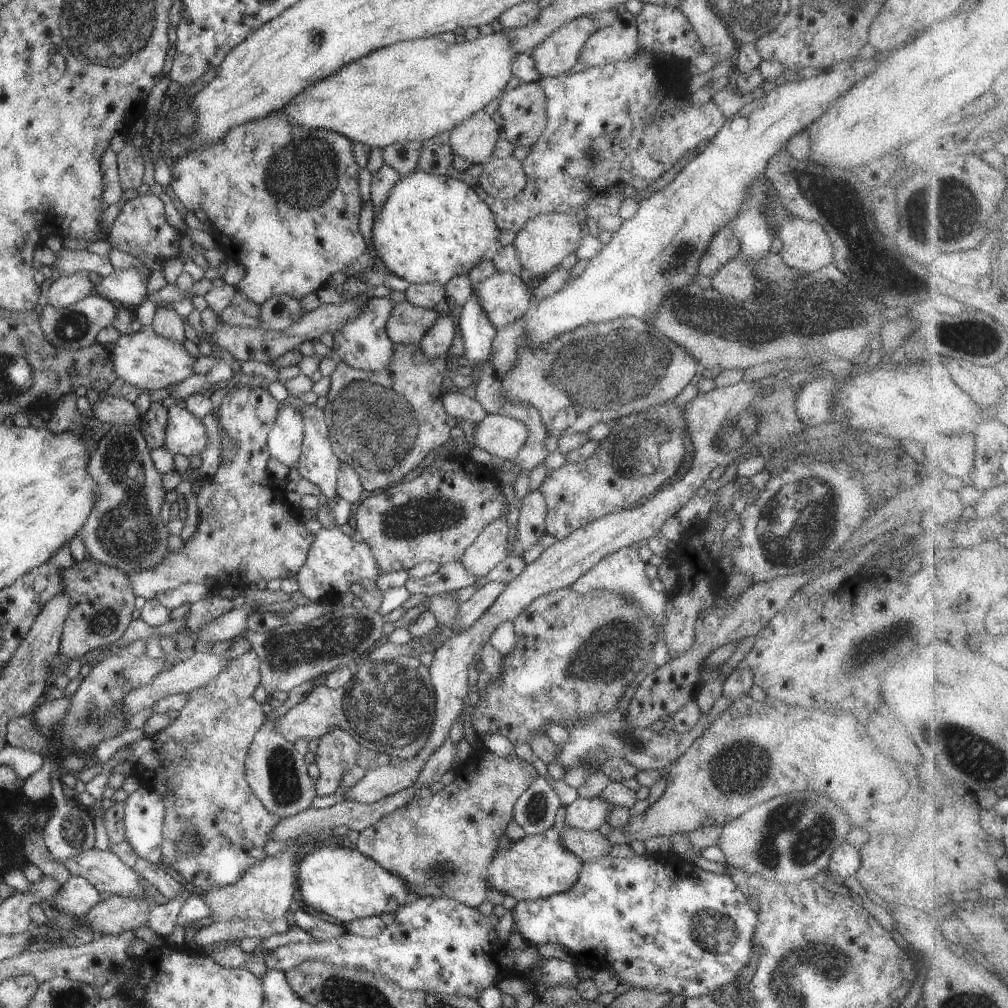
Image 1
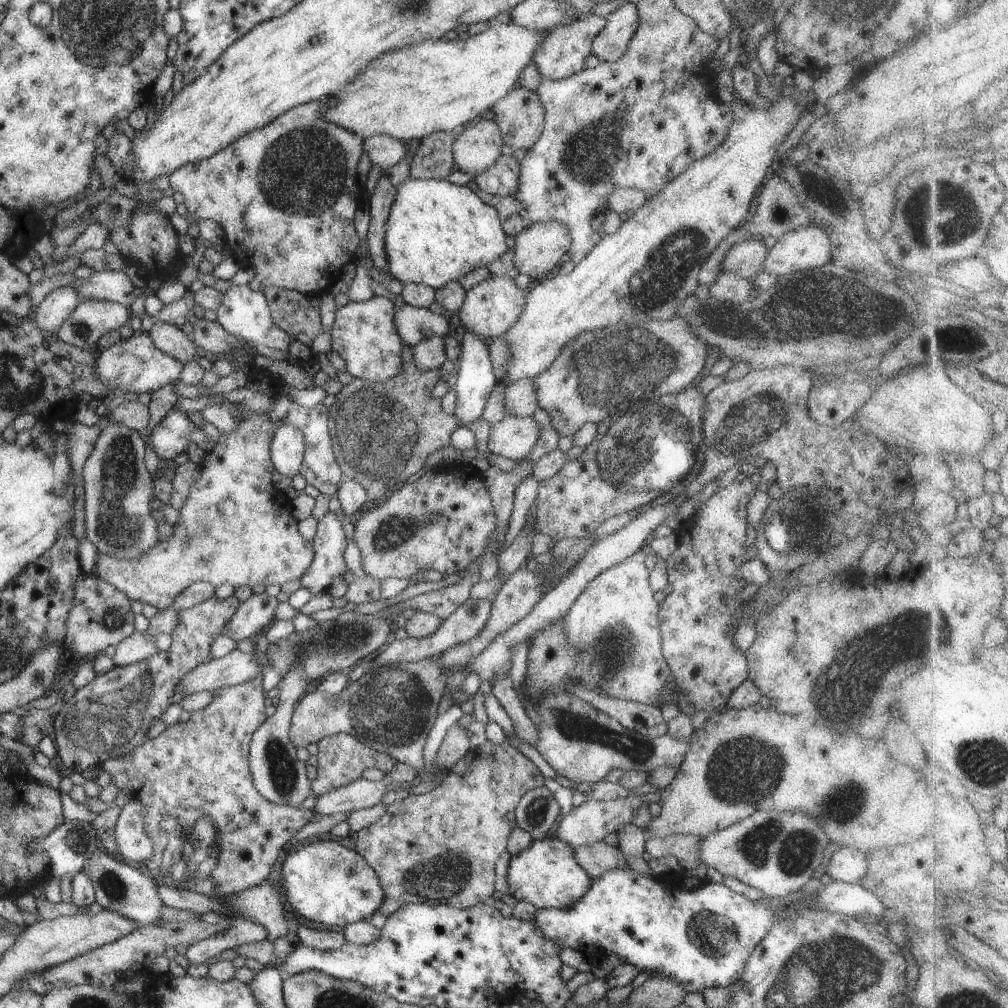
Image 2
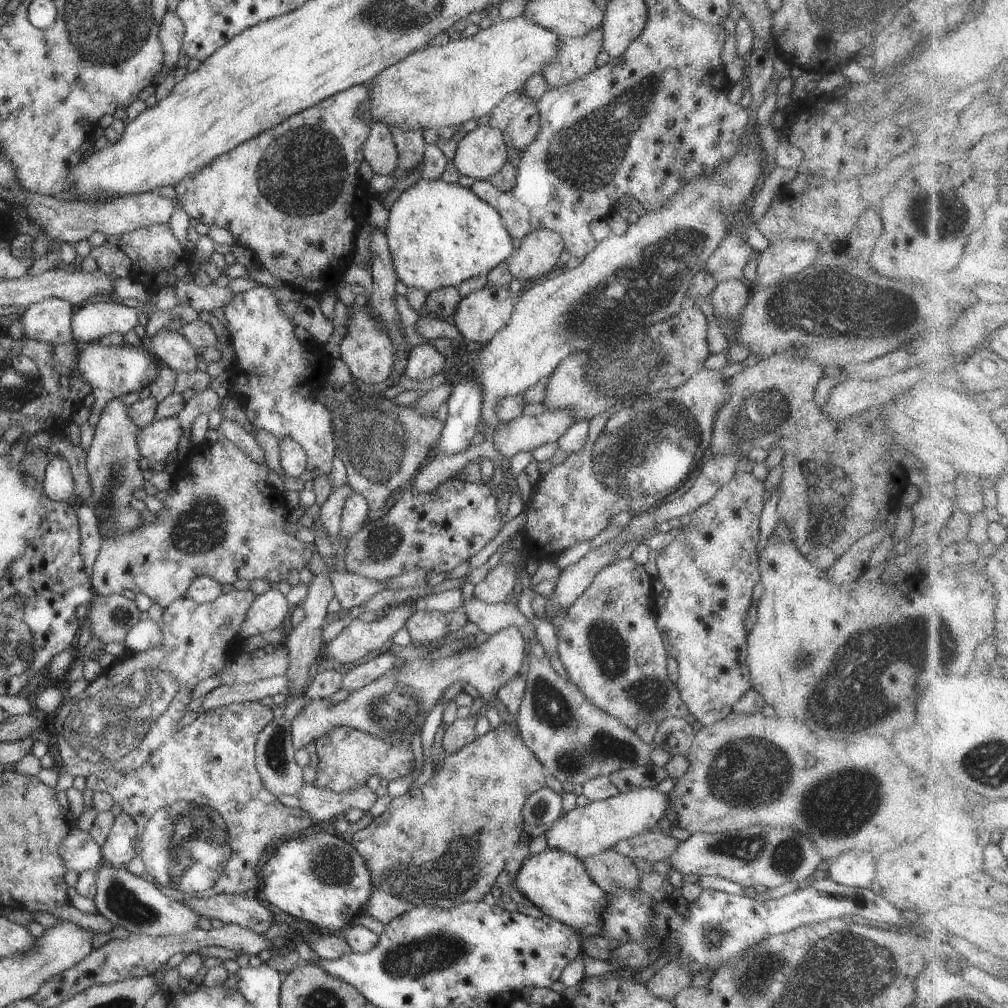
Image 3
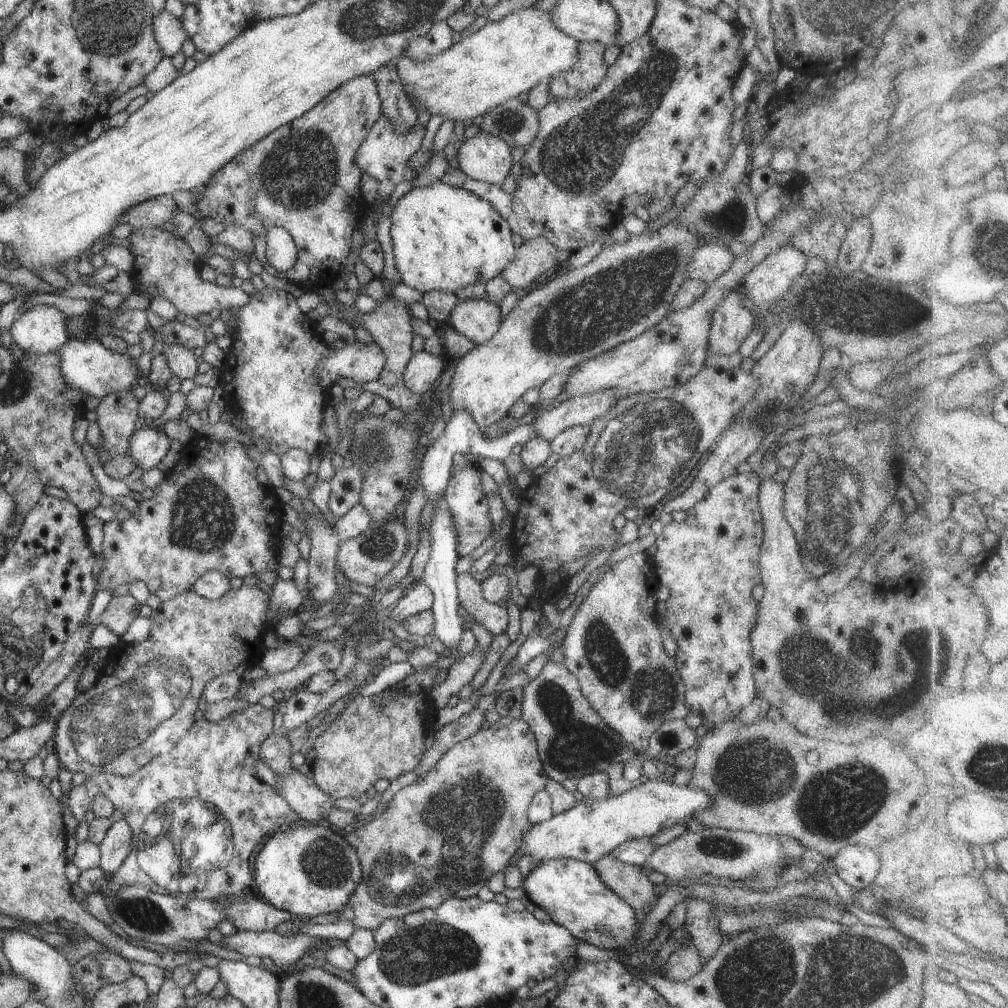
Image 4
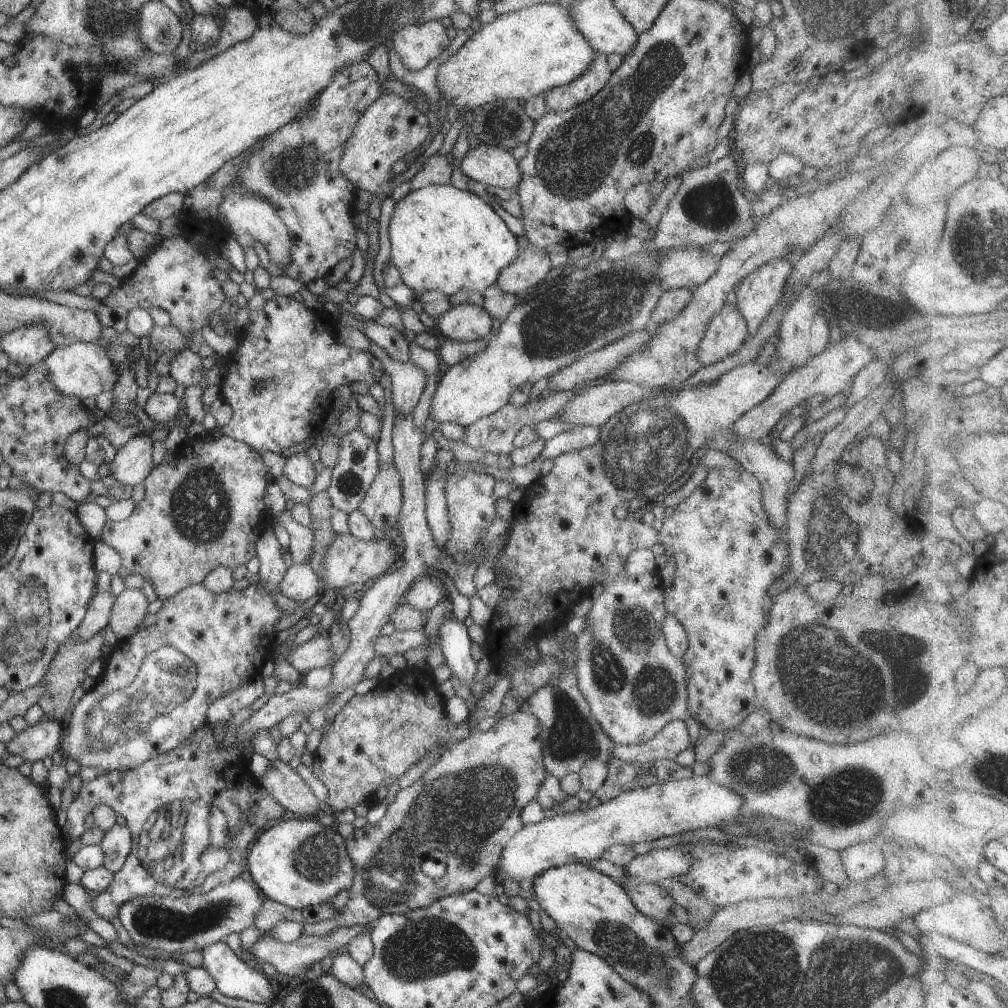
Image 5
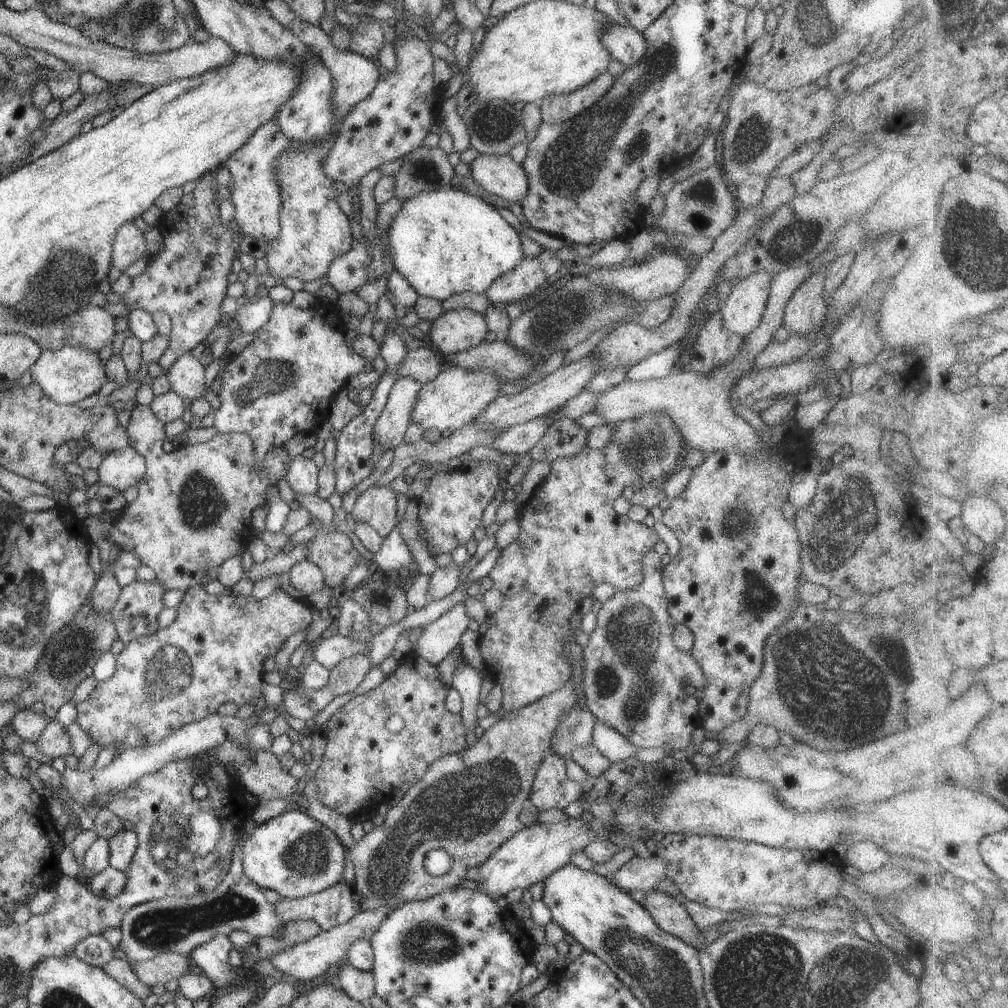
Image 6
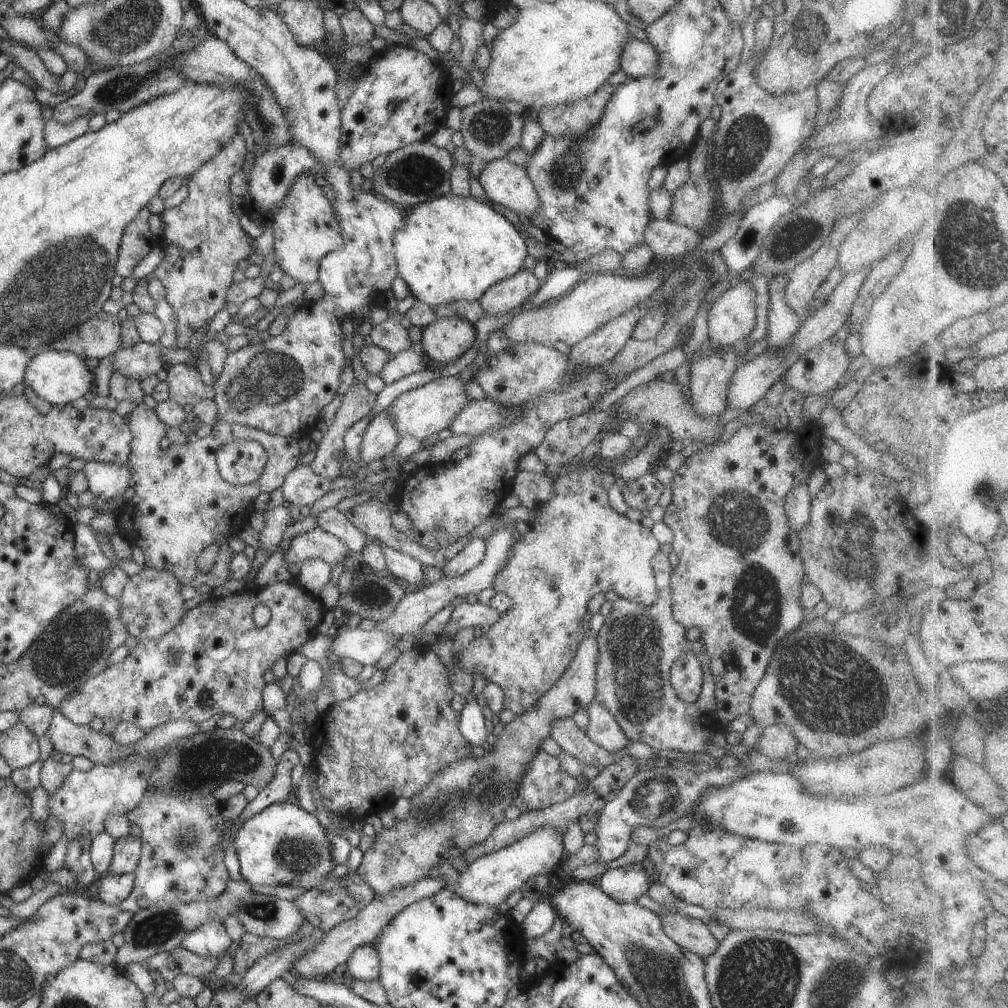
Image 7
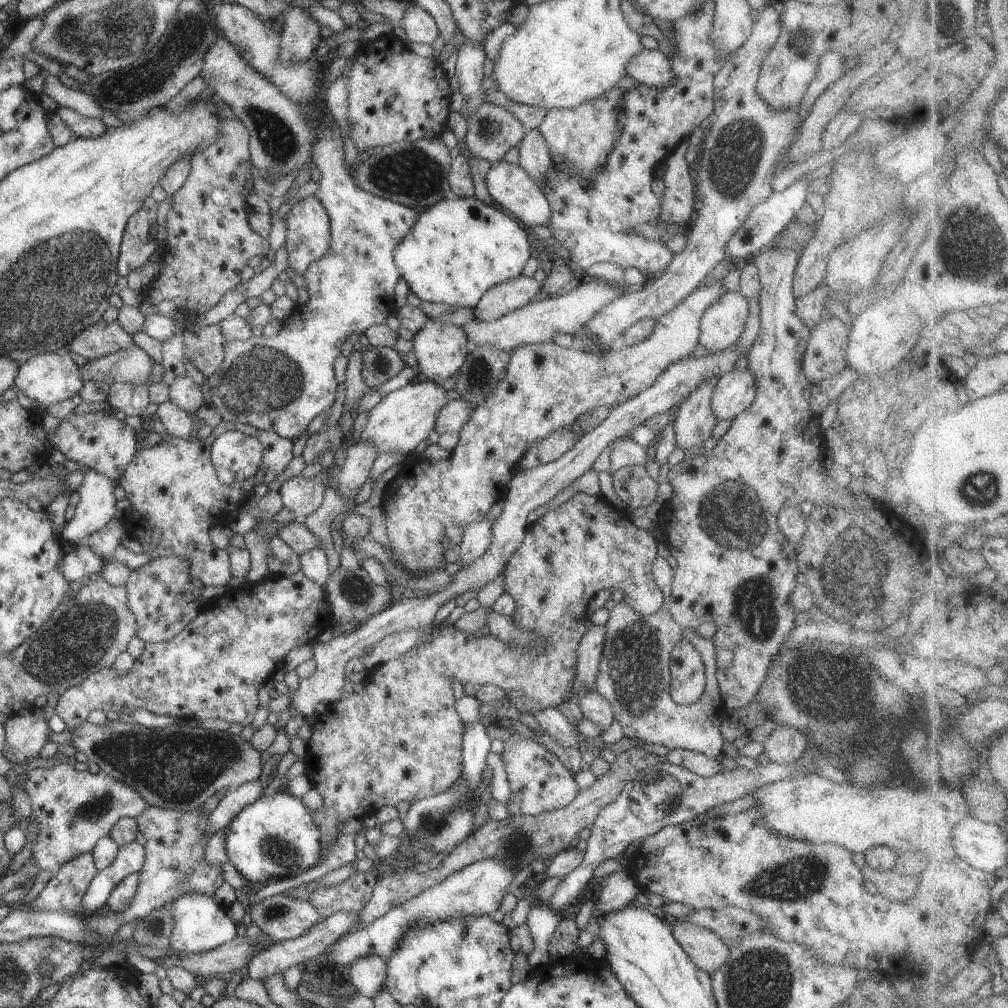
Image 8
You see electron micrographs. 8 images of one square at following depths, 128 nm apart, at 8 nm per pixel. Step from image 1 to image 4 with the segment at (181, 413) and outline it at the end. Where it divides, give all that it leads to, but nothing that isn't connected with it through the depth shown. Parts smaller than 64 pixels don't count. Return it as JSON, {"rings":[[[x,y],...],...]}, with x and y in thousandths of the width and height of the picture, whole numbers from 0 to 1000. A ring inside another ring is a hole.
{"rings":[[[138,423],[129,434],[128,450],[136,458],[132,473],[157,462],[169,446],[170,435],[157,425]]]}

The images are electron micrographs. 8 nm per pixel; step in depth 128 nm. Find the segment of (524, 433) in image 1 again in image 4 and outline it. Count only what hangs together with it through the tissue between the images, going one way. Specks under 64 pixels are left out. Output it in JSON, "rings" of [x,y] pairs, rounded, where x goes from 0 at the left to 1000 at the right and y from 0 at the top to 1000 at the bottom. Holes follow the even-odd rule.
{"rings":[[[608,386],[594,387],[587,391],[577,393],[557,395],[554,403],[549,403],[545,408],[540,408],[536,413],[530,415],[527,420],[532,435],[547,438],[559,427],[571,422],[586,423],[587,418],[598,412],[613,396],[609,394]]]}

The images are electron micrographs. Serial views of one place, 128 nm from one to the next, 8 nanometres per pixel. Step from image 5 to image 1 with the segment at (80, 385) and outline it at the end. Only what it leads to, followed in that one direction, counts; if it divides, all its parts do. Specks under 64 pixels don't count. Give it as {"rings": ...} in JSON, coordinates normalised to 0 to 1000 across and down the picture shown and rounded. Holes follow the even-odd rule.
{"rings":[[[143,322],[137,329],[119,332],[109,351],[116,373],[147,389],[181,379],[192,370],[191,361],[194,357],[183,342],[159,333],[151,322]]]}

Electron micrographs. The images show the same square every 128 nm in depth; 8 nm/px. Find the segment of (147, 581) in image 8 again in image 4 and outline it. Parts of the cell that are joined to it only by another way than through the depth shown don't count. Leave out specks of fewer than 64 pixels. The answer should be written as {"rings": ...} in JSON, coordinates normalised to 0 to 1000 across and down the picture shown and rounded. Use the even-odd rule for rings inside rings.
{"rings":[[[129,588],[124,591],[113,590],[98,615],[113,629],[119,631],[127,625],[132,615],[139,611],[139,602],[140,599]]]}

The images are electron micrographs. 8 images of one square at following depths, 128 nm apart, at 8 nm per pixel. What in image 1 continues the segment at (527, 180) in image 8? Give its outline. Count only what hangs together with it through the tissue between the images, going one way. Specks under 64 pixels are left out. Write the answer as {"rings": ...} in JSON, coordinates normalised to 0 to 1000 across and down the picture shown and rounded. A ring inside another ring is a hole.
{"rings":[[[472,110],[446,130],[447,148],[467,163],[480,163],[496,135],[496,125],[480,110]]]}

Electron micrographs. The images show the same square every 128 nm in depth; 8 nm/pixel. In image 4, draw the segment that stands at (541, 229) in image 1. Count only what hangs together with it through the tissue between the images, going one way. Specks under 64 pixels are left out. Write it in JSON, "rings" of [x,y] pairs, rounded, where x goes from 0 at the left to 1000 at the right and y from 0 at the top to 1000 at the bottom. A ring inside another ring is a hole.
{"rings":[[[541,234],[524,237],[497,270],[509,289],[527,284],[554,260],[552,244]]]}

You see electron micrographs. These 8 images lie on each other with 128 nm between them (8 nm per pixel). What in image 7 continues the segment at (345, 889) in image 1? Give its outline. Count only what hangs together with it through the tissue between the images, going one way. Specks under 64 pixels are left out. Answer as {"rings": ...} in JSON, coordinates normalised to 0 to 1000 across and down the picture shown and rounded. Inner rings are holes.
{"rings":[[[285,793],[241,815],[232,837],[241,871],[250,878],[317,878],[334,858],[327,848],[327,833],[311,807],[286,797]]]}

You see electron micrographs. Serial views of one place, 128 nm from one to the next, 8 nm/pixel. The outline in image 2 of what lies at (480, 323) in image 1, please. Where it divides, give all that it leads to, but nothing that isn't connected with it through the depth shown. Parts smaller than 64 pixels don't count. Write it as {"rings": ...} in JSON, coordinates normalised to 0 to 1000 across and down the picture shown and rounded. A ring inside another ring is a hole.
{"rings":[[[462,328],[457,339],[457,352],[453,359],[449,383],[453,389],[450,413],[455,417],[455,423],[463,423],[465,419],[480,412],[483,395],[488,387],[496,383],[490,371],[489,361],[485,350],[485,338],[480,337],[471,329]]]}

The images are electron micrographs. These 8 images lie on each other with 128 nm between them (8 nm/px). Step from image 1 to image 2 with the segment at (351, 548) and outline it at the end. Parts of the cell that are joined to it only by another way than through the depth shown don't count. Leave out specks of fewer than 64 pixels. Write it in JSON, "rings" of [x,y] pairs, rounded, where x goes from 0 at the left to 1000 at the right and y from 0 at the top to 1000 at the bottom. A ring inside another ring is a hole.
{"rings":[[[327,507],[314,517],[314,527],[310,536],[312,554],[298,572],[300,583],[306,584],[310,590],[324,587],[329,575],[344,565],[341,560],[344,535],[339,518]]]}

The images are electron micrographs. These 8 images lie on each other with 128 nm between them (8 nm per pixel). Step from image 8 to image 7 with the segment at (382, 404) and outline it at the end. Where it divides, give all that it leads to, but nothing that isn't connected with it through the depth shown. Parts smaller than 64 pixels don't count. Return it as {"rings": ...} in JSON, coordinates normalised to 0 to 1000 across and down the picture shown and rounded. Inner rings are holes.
{"rings":[[[452,372],[436,374],[395,393],[389,399],[389,403],[384,406],[384,410],[390,415],[397,435],[402,431],[408,431],[419,438],[427,431],[433,431],[440,425],[445,425],[457,406],[466,398],[462,392],[462,378]]]}

